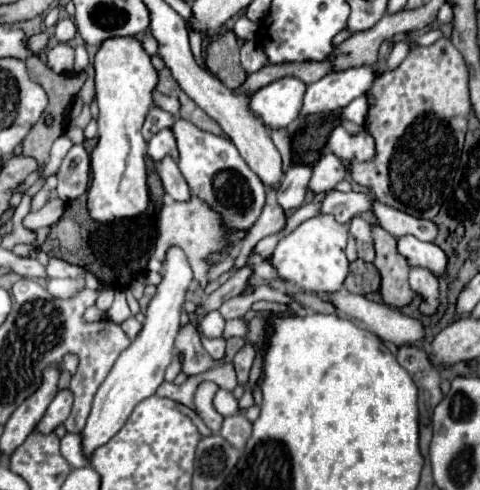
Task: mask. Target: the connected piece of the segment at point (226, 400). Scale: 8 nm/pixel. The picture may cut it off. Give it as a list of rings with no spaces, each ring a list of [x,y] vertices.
[[[217,390],[215,398],[213,398],[213,406],[221,416],[231,416],[231,414],[239,414],[239,406],[237,400],[233,398],[231,392],[227,390]]]

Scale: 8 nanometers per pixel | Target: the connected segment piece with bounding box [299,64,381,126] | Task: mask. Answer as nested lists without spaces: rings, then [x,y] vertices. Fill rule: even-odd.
[[[353,66],[343,72],[331,72],[317,80],[315,84],[307,86],[303,110],[299,116],[299,126],[305,126],[307,114],[319,114],[327,110],[339,110],[347,106],[351,100],[359,98],[361,94],[369,92],[373,82],[377,80],[381,70],[373,66]]]

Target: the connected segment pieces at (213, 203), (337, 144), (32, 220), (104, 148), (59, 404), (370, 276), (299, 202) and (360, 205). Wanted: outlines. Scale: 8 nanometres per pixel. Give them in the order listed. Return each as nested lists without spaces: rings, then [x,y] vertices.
[[[179,118],[171,130],[177,142],[179,170],[185,176],[189,188],[213,210],[223,214],[225,226],[229,230],[249,230],[265,206],[265,186],[259,176],[245,164],[235,144],[227,138],[199,130],[183,118]]]
[[[335,126],[327,138],[327,148],[341,160],[371,160],[375,156],[375,144],[369,132],[363,128],[361,134],[351,136],[343,126]]]
[[[53,196],[41,210],[29,212],[23,218],[23,226],[29,228],[29,230],[37,230],[37,228],[43,228],[43,226],[53,226],[63,216],[63,210],[65,210],[65,202]]]
[[[109,38],[95,56],[95,90],[99,102],[99,142],[91,152],[91,186],[87,192],[87,210],[95,222],[139,216],[149,204],[145,150],[141,126],[153,106],[151,92],[157,84],[157,72],[149,54],[135,38]]]
[[[59,390],[57,396],[53,398],[53,402],[49,404],[43,420],[37,424],[37,430],[43,434],[53,432],[59,424],[63,424],[71,412],[73,406],[73,392],[69,390]]]
[[[357,258],[349,268],[349,274],[345,278],[345,288],[355,294],[369,294],[379,290],[379,282],[381,282],[381,276],[377,268]]]
[[[291,166],[283,180],[281,180],[281,188],[277,190],[277,204],[285,210],[297,210],[299,206],[303,206],[305,196],[307,196],[307,182],[311,178],[311,166]]]
[[[329,192],[321,202],[321,214],[333,214],[337,222],[347,224],[353,216],[371,210],[371,202],[375,196],[371,192]]]

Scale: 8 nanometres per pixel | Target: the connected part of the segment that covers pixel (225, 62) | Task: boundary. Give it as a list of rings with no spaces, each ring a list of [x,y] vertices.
[[[231,30],[211,40],[207,48],[207,66],[209,66],[209,72],[215,74],[231,90],[239,88],[245,82],[247,72],[241,68],[237,36]]]

